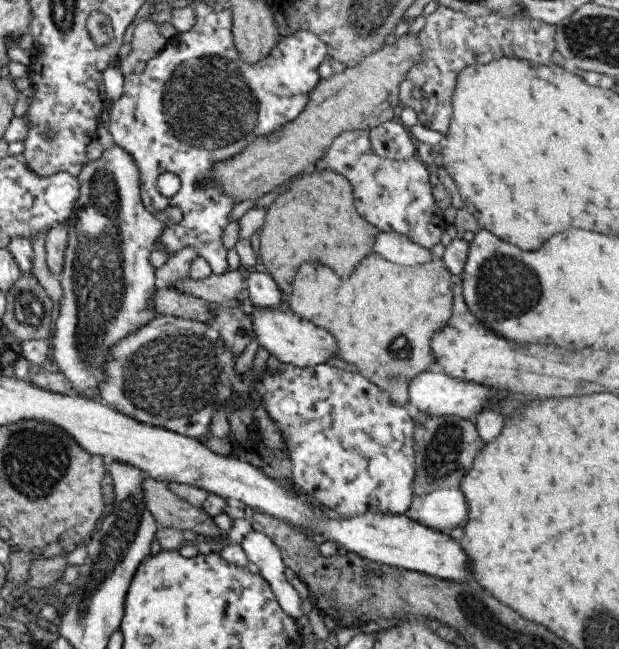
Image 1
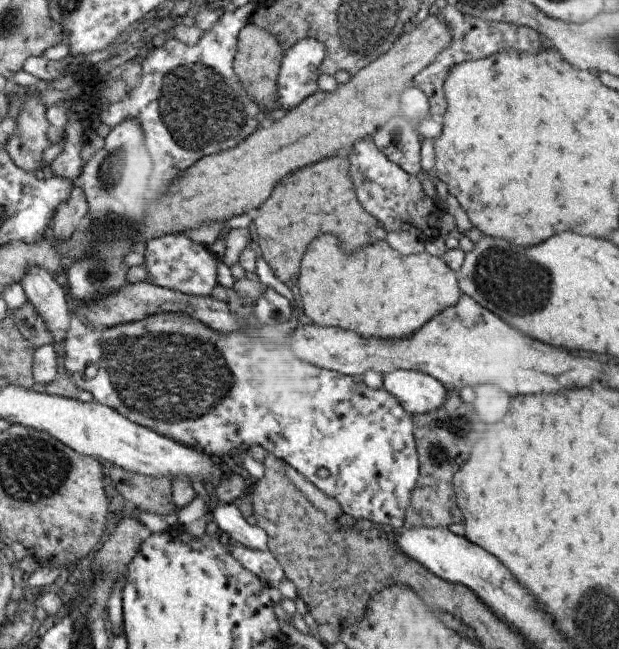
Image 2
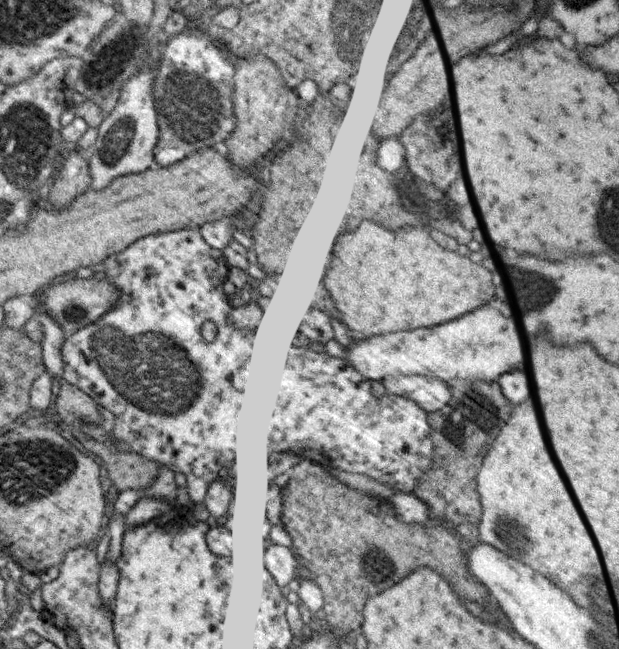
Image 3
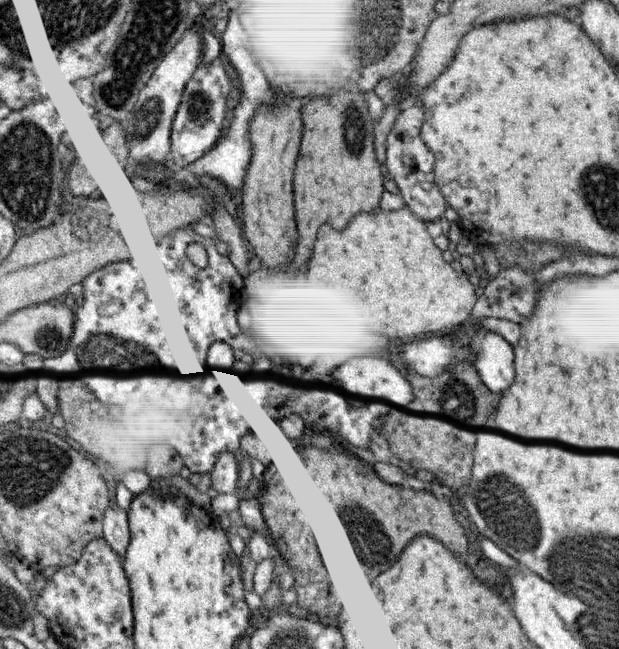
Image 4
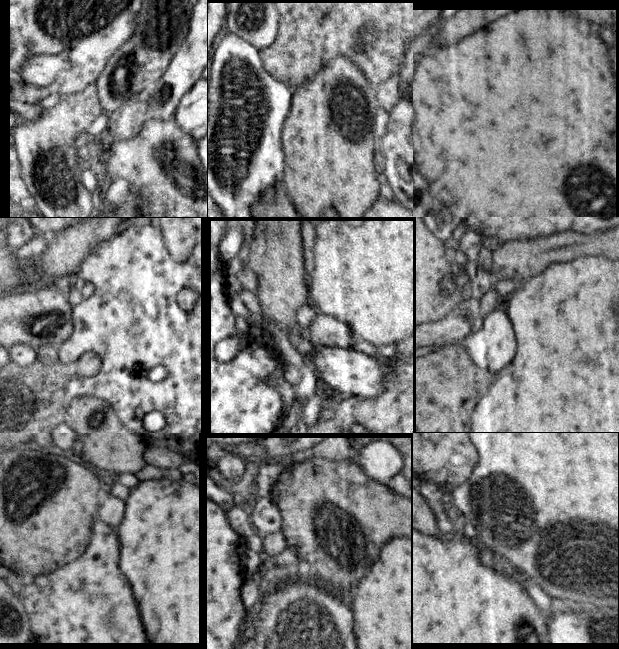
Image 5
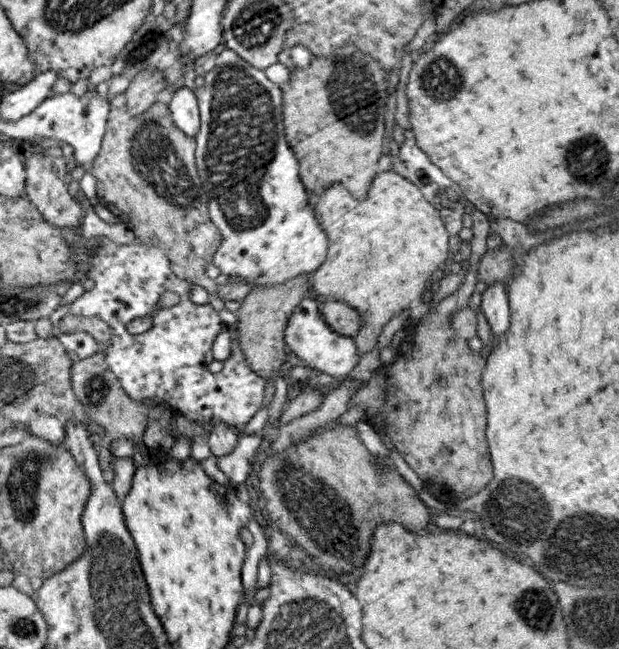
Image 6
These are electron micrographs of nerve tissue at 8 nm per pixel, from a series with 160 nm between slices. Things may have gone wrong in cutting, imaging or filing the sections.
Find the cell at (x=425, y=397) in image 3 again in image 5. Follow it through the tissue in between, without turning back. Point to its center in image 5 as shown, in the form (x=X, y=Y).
(x=348, y=371)

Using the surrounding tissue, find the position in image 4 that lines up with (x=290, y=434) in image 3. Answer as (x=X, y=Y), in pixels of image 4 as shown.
(x=279, y=410)

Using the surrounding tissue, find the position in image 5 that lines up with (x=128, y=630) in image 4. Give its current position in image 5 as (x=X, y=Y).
(x=123, y=629)

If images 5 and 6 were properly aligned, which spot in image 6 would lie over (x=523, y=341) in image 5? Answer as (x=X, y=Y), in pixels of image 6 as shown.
(x=521, y=346)

